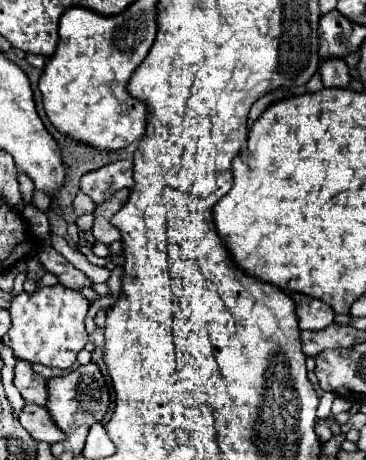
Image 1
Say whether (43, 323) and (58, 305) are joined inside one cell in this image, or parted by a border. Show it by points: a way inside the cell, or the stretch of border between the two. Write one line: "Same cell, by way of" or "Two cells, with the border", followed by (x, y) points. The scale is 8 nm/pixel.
Same cell, by way of (51, 314)

